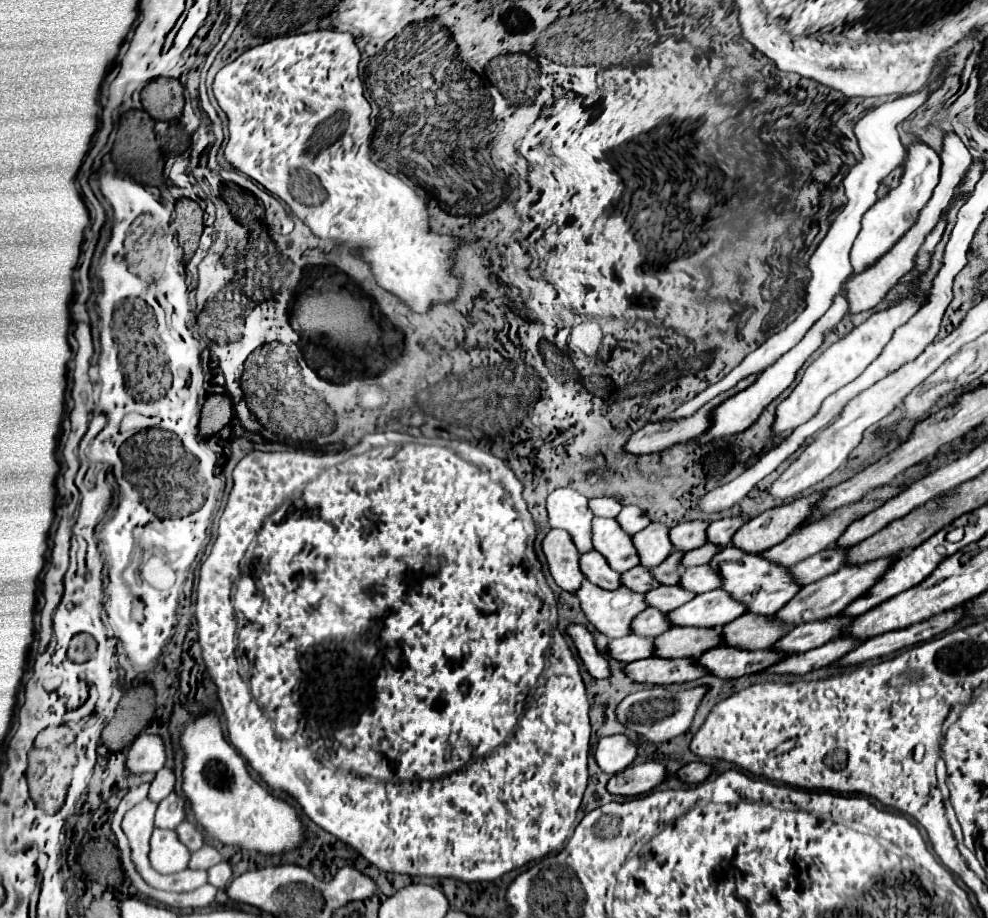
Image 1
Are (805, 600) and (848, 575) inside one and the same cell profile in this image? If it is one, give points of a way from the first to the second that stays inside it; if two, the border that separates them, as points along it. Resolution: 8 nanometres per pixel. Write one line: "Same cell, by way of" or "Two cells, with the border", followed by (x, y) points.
Same cell, by way of (808, 601), (827, 587)

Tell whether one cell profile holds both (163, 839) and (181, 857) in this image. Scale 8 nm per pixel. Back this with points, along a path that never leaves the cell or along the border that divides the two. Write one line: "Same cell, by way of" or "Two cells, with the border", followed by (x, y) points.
Same cell, by way of (175, 847)

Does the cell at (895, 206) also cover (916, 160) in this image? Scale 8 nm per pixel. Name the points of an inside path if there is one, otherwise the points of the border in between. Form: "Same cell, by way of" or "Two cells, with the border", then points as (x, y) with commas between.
Same cell, by way of (908, 183)

